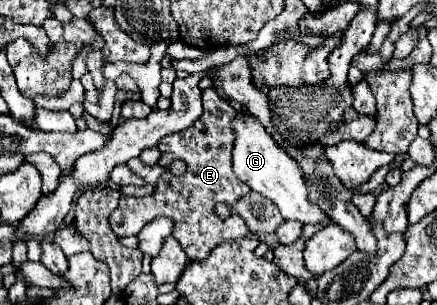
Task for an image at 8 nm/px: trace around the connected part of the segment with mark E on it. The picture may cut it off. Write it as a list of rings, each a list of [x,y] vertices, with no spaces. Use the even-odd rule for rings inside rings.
[[[212,87],[202,91],[202,103],[204,103],[204,113],[202,117],[198,117],[194,125],[190,125],[184,131],[172,133],[170,137],[162,137],[162,141],[156,145],[162,151],[162,157],[158,159],[160,167],[172,163],[174,159],[182,159],[188,163],[188,171],[182,177],[174,177],[172,173],[164,171],[152,195],[120,197],[118,209],[110,215],[110,227],[118,237],[138,235],[142,227],[154,221],[156,217],[170,217],[174,221],[172,237],[180,241],[190,261],[208,257],[208,253],[218,243],[230,239],[232,235],[250,235],[248,225],[238,215],[230,215],[228,219],[218,219],[214,215],[216,203],[234,205],[242,195],[250,191],[248,185],[242,183],[232,171],[232,147],[234,147],[232,121],[238,113]]]

